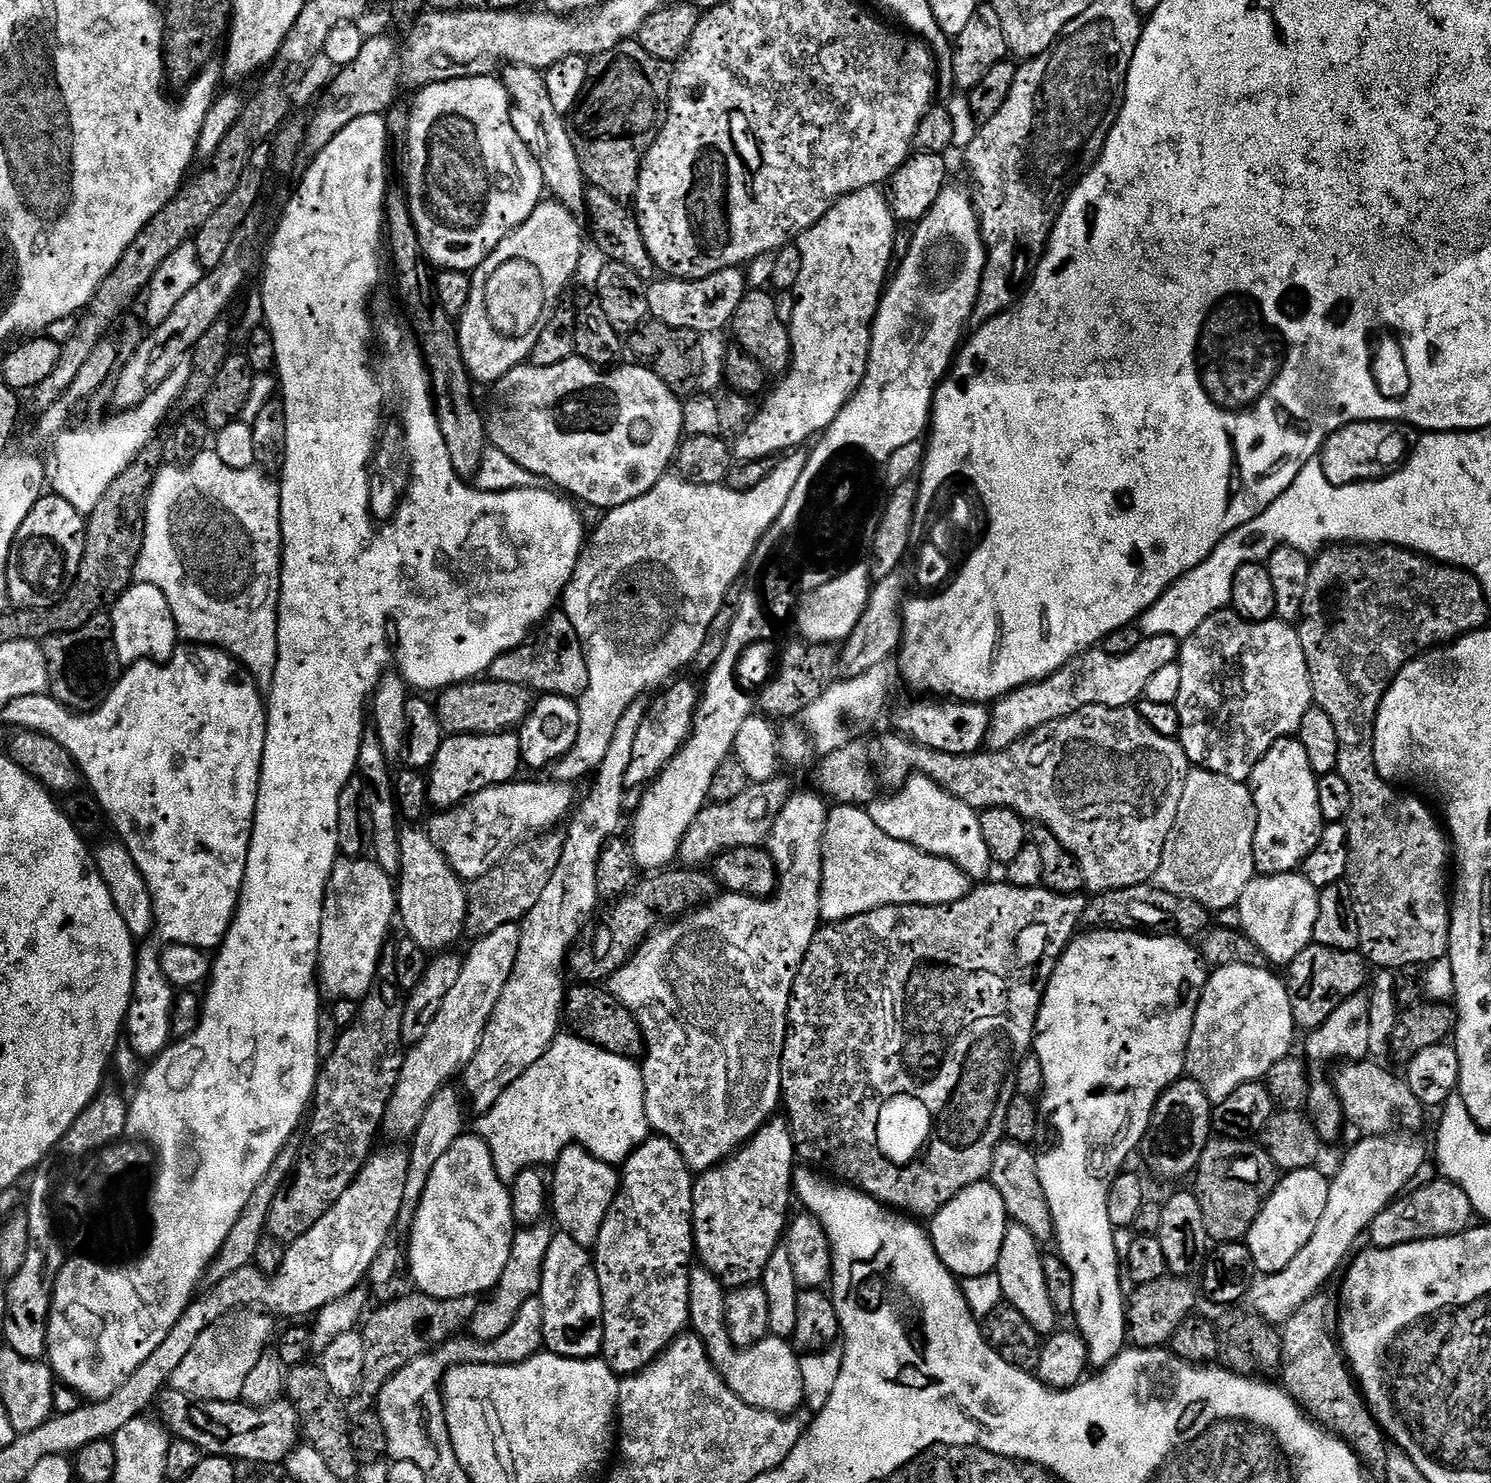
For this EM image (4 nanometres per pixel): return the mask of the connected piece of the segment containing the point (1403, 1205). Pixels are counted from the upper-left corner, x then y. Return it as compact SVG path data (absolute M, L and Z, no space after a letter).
M1439 1183L1428 1184L1417 1192L1409 1191L1382 1210L1382 1214L1374 1218L1370 1229L1371 1247L1393 1248L1419 1240L1433 1240L1439 1236L1456 1236L1465 1231L1474 1220L1470 1198L1457 1184Z

